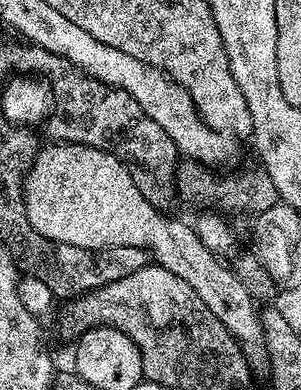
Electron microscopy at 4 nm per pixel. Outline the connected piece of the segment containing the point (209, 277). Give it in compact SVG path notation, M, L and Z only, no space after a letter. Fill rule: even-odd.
M49 141L33 156L29 170L23 176L23 194L27 221L43 237L56 243L75 245L88 251L106 251L109 247L138 247L147 252L154 264L183 277L198 297L205 302L205 308L220 321L241 344L241 352L250 369L264 368L269 361L265 330L261 325L259 307L253 297L243 287L239 278L229 265L221 264L216 254L209 251L203 241L199 241L196 226L184 223L181 219L172 219L147 201L139 187L132 180L128 166L104 147L88 147L85 144Z

